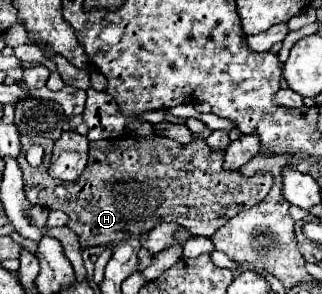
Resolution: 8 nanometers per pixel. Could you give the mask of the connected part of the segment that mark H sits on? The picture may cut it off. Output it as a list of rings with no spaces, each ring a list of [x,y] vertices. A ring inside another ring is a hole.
[[[150,134],[146,138],[90,142],[88,166],[76,182],[60,182],[50,178],[46,162],[36,168],[26,162],[26,150],[38,142],[48,154],[52,140],[32,140],[20,136],[22,150],[18,162],[24,174],[26,198],[42,208],[66,212],[70,218],[68,228],[78,234],[82,248],[106,246],[110,242],[120,242],[126,236],[138,238],[160,222],[176,222],[178,226],[184,226],[192,236],[210,238],[240,210],[248,210],[264,200],[272,188],[270,174],[244,178],[240,172],[228,172],[224,186],[208,186],[208,182],[220,182],[216,178],[220,178],[222,172],[222,158],[218,160],[218,154],[214,154],[202,138],[196,138],[188,146],[158,134]]]

